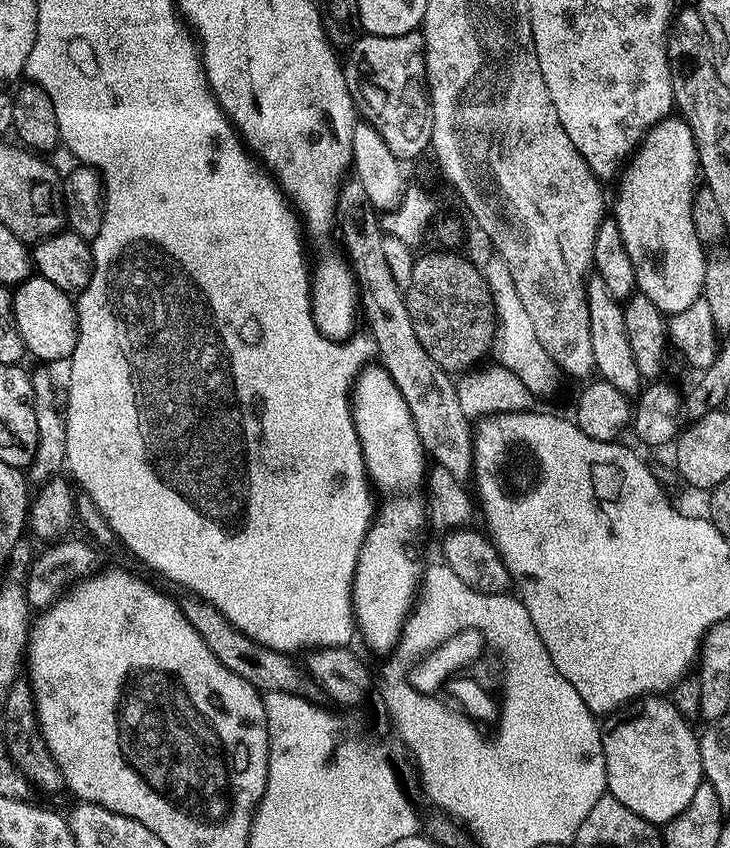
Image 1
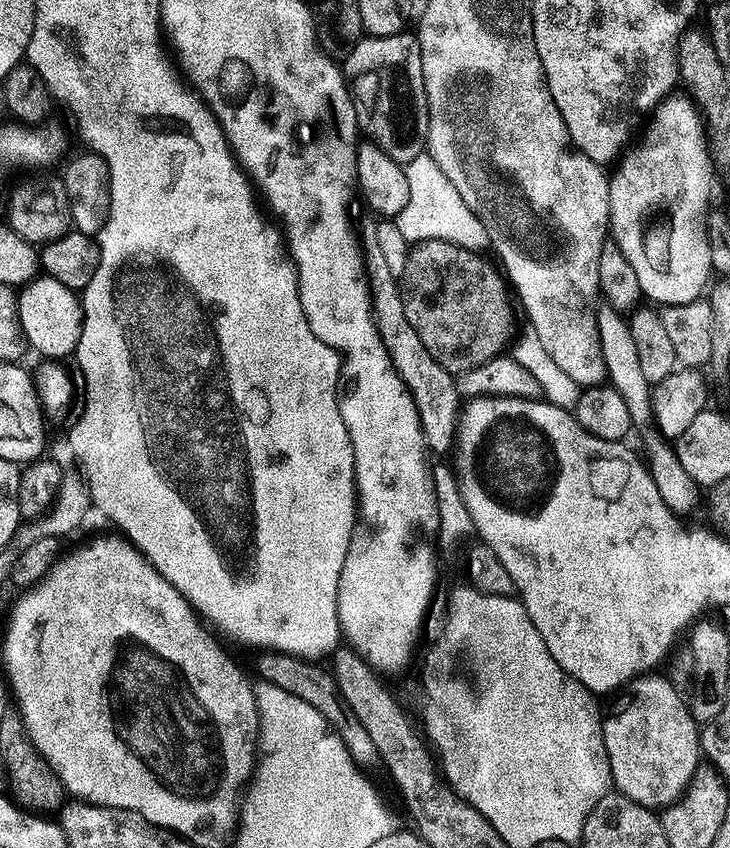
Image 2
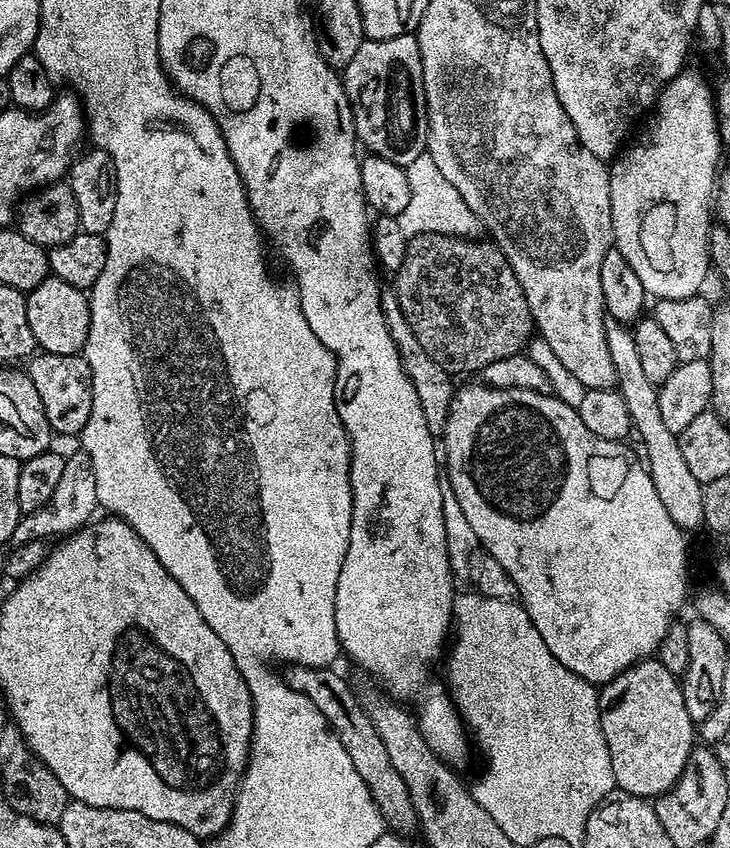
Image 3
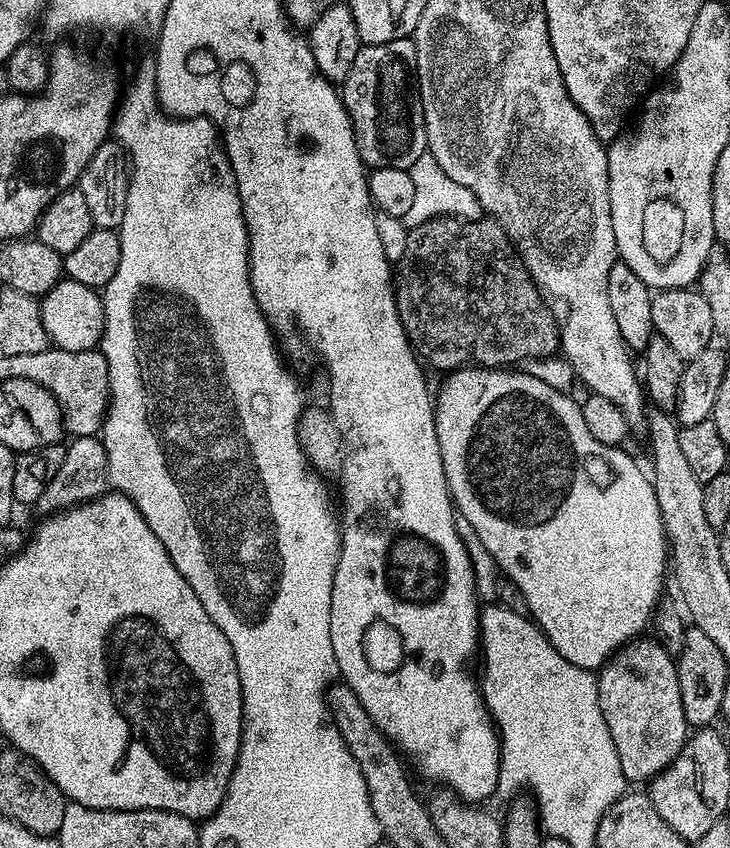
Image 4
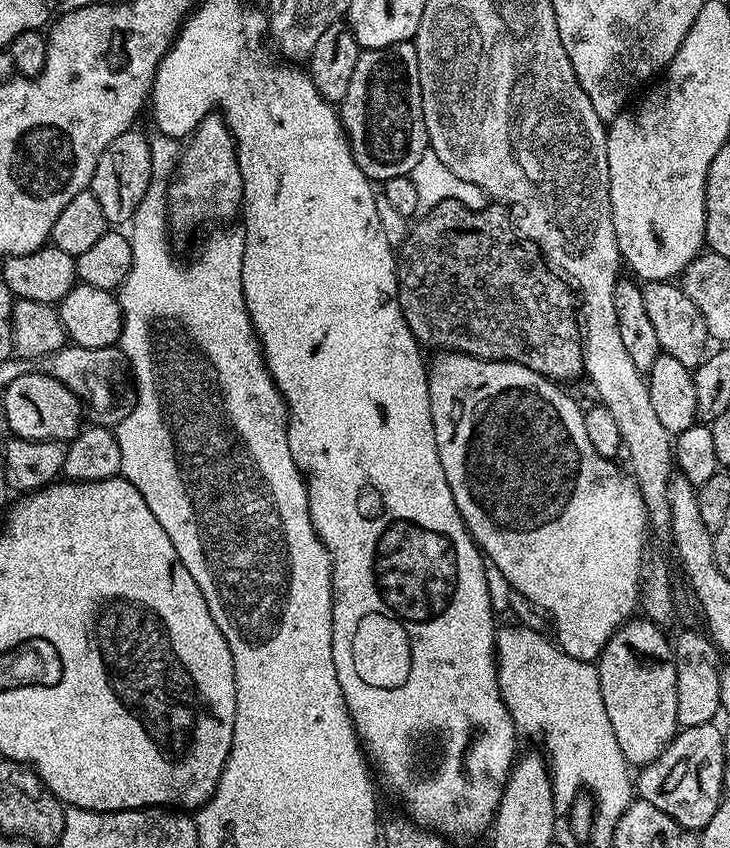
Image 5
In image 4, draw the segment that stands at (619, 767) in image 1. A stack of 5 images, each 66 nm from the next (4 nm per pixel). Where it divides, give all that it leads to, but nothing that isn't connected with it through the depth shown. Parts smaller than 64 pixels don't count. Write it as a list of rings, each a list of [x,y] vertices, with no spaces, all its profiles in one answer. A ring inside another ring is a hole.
[[[644,639],[630,640],[619,649],[608,663],[599,669],[596,682],[602,718],[606,718],[610,738],[614,738],[614,750],[618,750],[618,762],[622,762],[622,774],[628,782],[652,781],[670,766],[670,762],[674,762],[690,735],[690,726],[682,710],[682,690],[676,673],[677,661],[670,654],[666,654],[664,647],[655,639]]]

